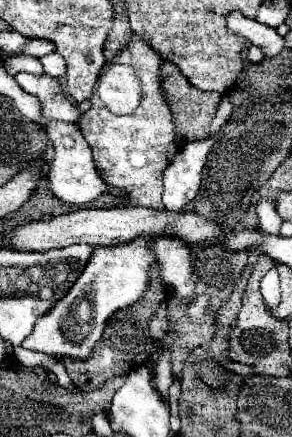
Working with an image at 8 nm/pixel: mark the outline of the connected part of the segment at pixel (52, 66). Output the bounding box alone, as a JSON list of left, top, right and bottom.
[40,51,66,77]

